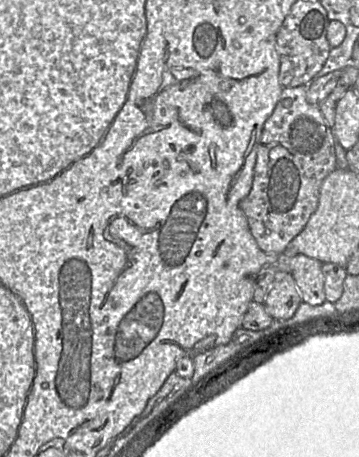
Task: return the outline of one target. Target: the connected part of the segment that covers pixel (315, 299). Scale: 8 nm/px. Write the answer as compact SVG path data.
M303 254L290 260L292 274L302 300L311 305L320 305L326 300L322 263Z

